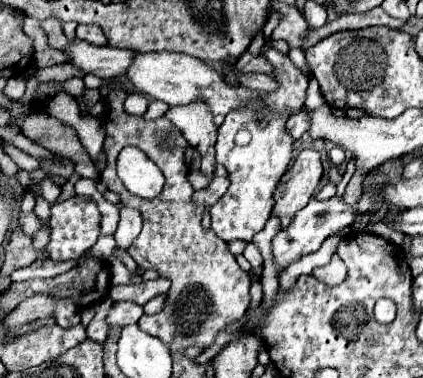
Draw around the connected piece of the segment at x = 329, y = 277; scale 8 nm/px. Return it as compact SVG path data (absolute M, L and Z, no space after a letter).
M333 255L333 259L329 261L329 265L313 269L313 275L315 275L319 281L323 281L323 283L337 285L337 283L341 283L341 281L347 277L347 271L345 271L345 263L343 263L337 255Z

